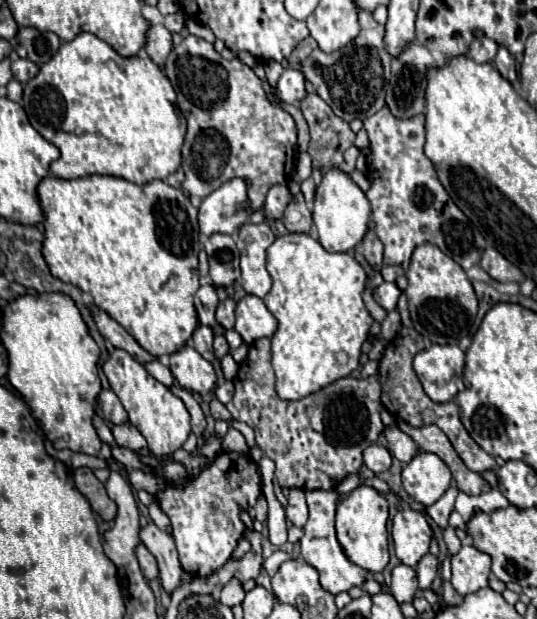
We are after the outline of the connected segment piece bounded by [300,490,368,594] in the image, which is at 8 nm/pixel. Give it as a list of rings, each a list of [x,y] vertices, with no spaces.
[[[310,490],[310,492],[306,492],[306,502],[308,502],[308,508],[310,508],[310,516],[308,516],[308,522],[304,524],[304,536],[300,538],[302,558],[318,570],[322,588],[332,592],[332,594],[348,592],[354,586],[360,588],[366,582],[366,576],[368,576],[368,572],[364,568],[360,568],[360,566],[356,566],[354,562],[348,560],[348,556],[344,554],[342,546],[336,540],[334,514],[336,514],[338,498],[340,498],[340,494],[336,490]]]

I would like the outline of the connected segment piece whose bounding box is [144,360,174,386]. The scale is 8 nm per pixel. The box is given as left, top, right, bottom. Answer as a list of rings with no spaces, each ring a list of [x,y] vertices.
[[[152,360],[152,362],[146,362],[144,364],[144,368],[148,370],[148,374],[150,376],[154,376],[158,382],[162,382],[164,386],[170,386],[172,382],[174,382],[174,376],[172,376],[172,372],[160,362],[160,360]]]

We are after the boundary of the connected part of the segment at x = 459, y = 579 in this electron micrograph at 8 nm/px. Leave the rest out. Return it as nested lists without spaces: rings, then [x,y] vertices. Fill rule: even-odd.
[[[462,546],[452,556],[452,586],[458,594],[466,596],[488,586],[490,556],[476,550],[474,546]]]

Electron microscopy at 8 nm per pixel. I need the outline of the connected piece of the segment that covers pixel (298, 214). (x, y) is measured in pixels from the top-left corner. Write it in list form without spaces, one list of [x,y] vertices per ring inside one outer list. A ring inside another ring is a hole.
[[[302,194],[294,196],[292,202],[284,210],[282,218],[288,232],[310,232],[312,228],[312,212]]]

